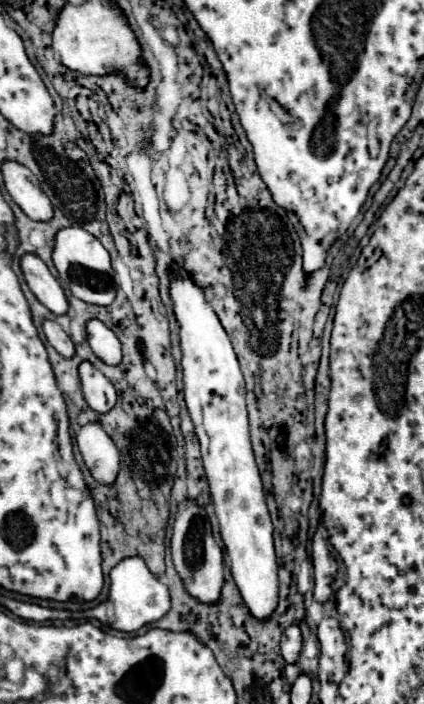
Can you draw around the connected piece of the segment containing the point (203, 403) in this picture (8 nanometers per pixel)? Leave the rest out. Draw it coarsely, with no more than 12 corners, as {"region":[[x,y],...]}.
{"region":[[173,271],[185,403],[231,575],[279,601],[245,381],[215,311]]}

